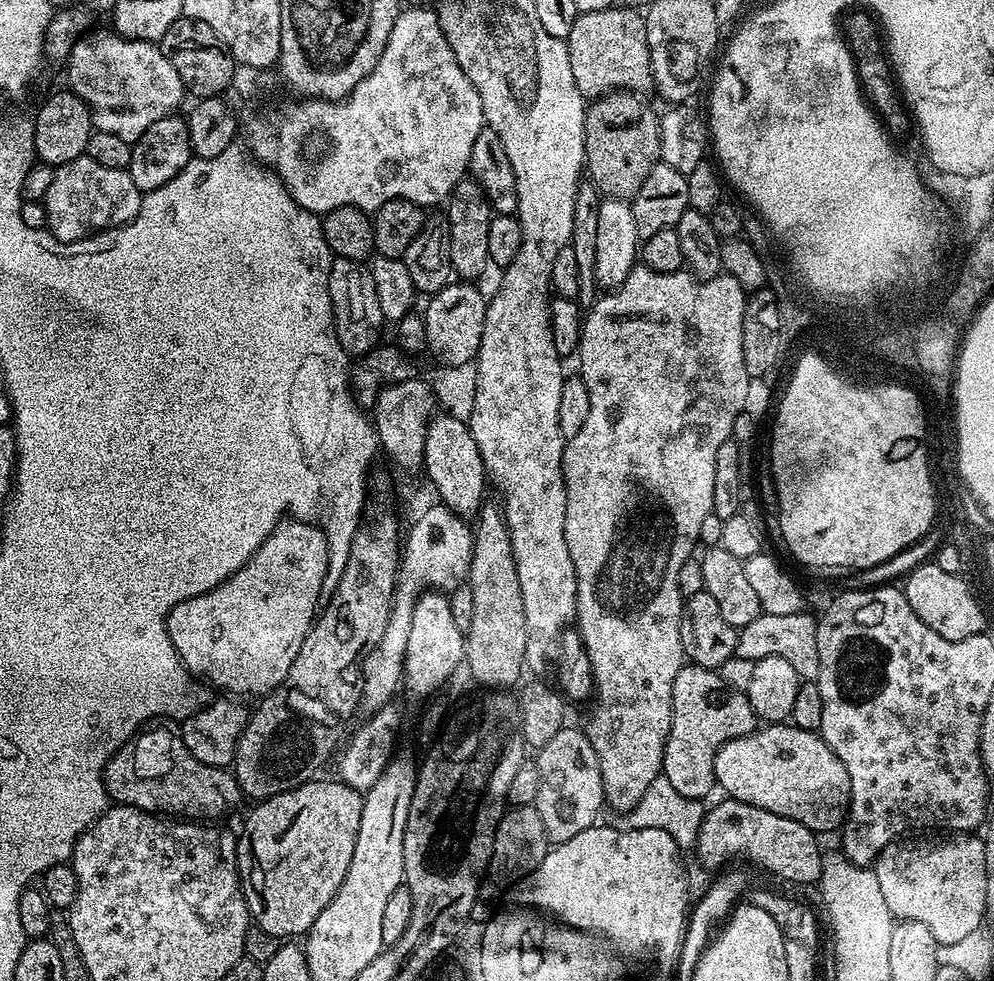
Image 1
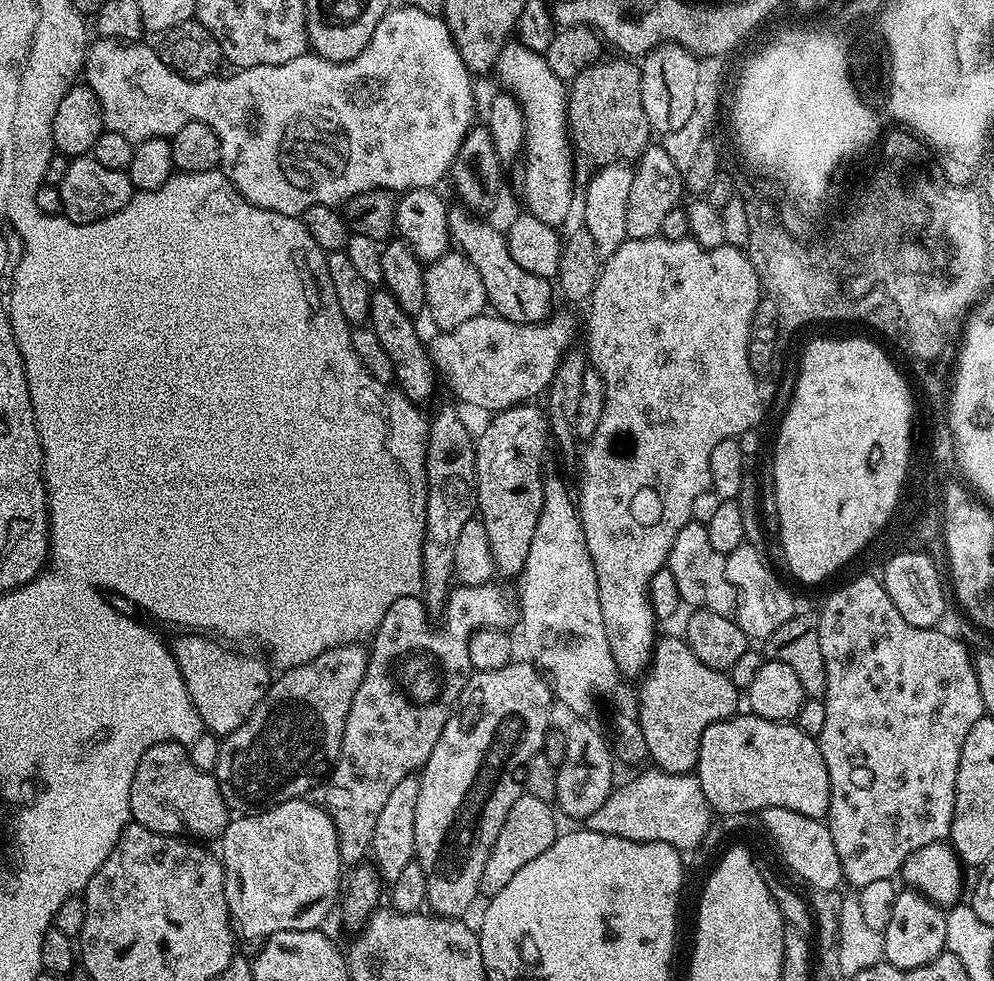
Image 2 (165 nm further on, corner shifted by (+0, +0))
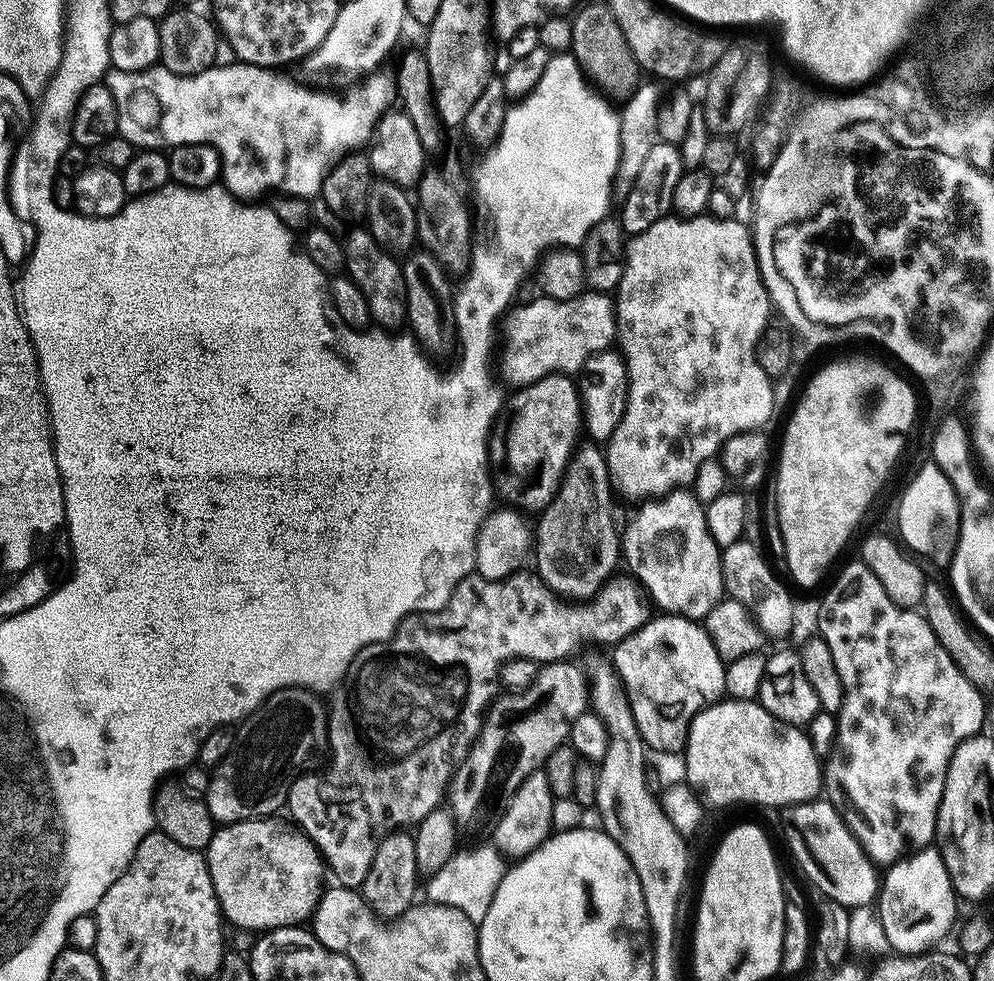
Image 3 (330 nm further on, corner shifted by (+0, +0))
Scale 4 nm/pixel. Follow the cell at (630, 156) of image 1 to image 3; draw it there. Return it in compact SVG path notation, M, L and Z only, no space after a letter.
M607 3L588 4L584 9L582 8L575 13L576 21L571 21L570 24L572 30L571 55L575 56L581 73L609 101L623 102L636 91L638 81L641 79L639 76L642 76L642 69L637 64L618 22L614 22L614 16L610 14Z

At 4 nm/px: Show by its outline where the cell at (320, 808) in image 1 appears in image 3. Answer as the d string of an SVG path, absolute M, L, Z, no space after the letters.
M280 818L240 820L236 824L217 827L206 849L210 878L214 882L223 919L240 928L253 928L256 934L263 934L274 928L303 925L315 912L316 903L326 888L326 865L315 844L301 829L276 819Z

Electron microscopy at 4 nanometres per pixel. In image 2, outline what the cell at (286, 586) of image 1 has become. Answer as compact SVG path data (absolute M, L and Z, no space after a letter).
M180 634L170 644L172 657L178 662L178 670L186 682L201 725L217 738L228 737L250 718L254 706L268 693L270 683L269 665L263 659L247 660L244 656L224 652L223 646L219 639L208 634Z

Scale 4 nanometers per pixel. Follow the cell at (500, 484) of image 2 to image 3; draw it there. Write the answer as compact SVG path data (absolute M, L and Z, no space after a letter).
M568 374L547 376L546 378L542 378L533 384L525 384L523 386L517 387L513 392L516 393L514 393L513 396L509 398L509 400L507 397L507 399L503 401L500 414L496 417L496 422L493 424L488 438L488 462L489 465L491 465L491 467L494 469L494 492L495 495L499 497L499 499L500 496L502 499L504 499L503 503L505 505L511 506L513 509L519 510L521 513L529 514L528 512L533 512L533 514L539 514L543 512L544 508L554 498L554 494L560 485L560 479L564 476L564 471L568 465L568 460L572 457L572 450L576 447L578 441L581 439L582 413L580 410L580 393L578 391L577 381Z

